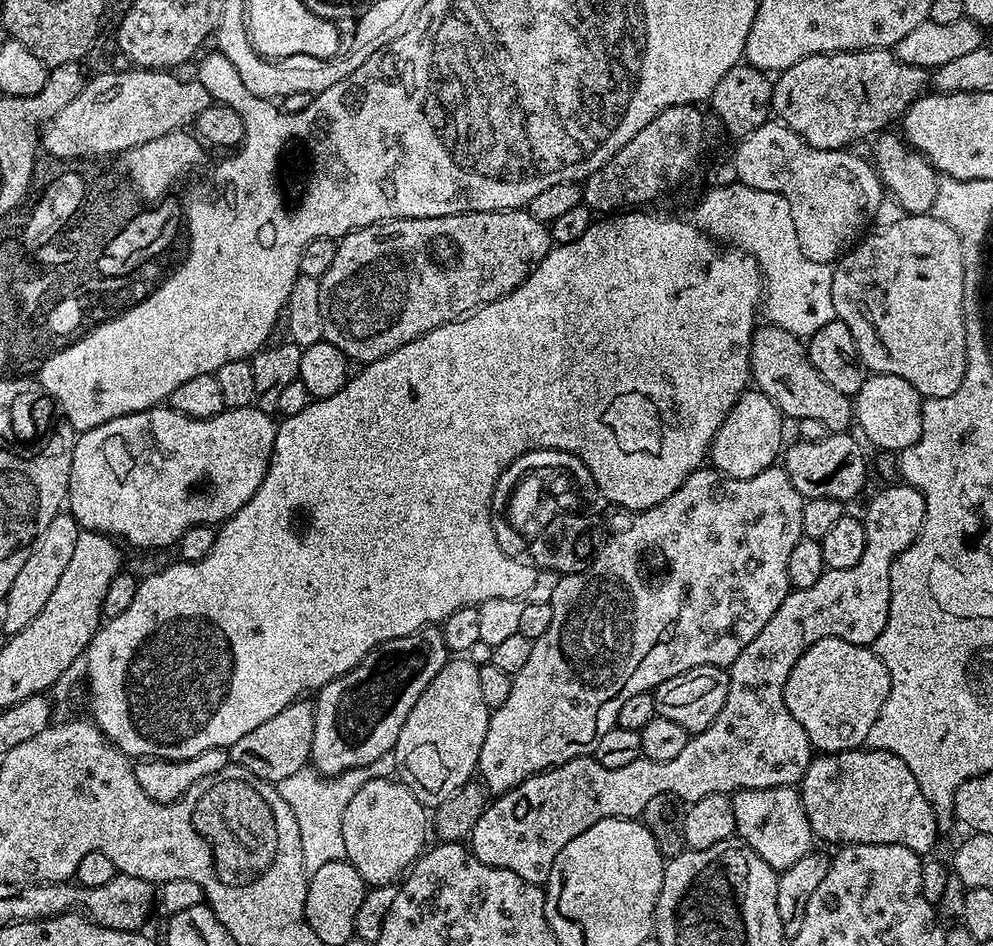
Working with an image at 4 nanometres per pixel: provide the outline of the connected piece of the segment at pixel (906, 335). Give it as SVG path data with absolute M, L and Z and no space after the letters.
M901 215L894 226L865 235L832 269L836 319L854 334L860 360L872 374L906 378L922 398L950 398L968 369L964 325L964 263L958 234L938 217Z

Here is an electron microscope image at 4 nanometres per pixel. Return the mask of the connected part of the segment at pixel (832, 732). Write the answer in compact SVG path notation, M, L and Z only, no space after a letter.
M822 638L794 662L794 670L786 678L784 701L786 710L806 730L813 749L820 754L833 752L851 752L859 749L870 734L870 726L878 718L886 698L890 694L890 674L871 647L863 644L851 644L842 638Z

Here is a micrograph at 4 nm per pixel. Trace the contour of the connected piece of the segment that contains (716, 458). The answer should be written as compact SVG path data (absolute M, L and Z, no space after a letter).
M745 390L736 400L730 414L726 414L722 426L718 426L718 434L712 439L711 467L735 480L762 474L762 470L773 467L781 459L785 447L784 423L784 413L774 406L774 402L770 402L770 398L766 398L766 394L758 390Z

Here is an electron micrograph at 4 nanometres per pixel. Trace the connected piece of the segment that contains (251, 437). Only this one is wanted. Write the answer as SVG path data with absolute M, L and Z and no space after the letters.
M157 406L94 426L76 438L70 462L67 511L83 531L102 532L136 548L168 548L171 544L173 547L186 530L199 524L219 526L254 498L272 461L278 427L272 419L255 406L229 408L205 420L190 418L170 406Z

